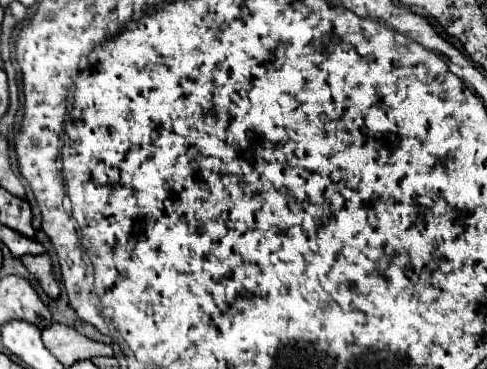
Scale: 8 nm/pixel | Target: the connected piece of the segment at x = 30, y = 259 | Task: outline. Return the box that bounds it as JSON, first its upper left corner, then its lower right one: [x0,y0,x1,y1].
[20,255,60,299]

